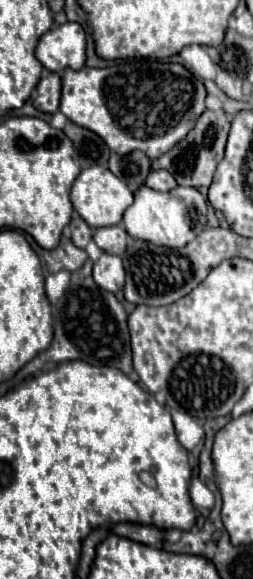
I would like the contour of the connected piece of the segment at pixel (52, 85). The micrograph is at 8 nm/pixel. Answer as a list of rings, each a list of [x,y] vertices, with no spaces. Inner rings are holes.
[[[46,72],[34,90],[34,108],[54,114],[60,104],[60,76]]]

